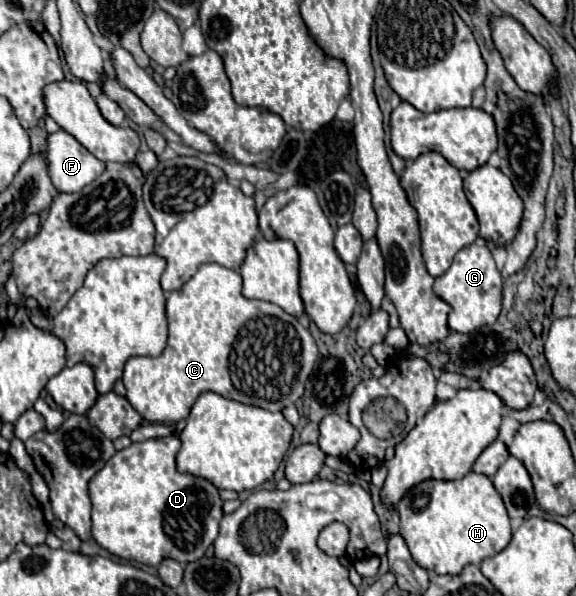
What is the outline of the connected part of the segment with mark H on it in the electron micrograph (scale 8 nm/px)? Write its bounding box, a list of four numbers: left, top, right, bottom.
[396,471,510,575]

